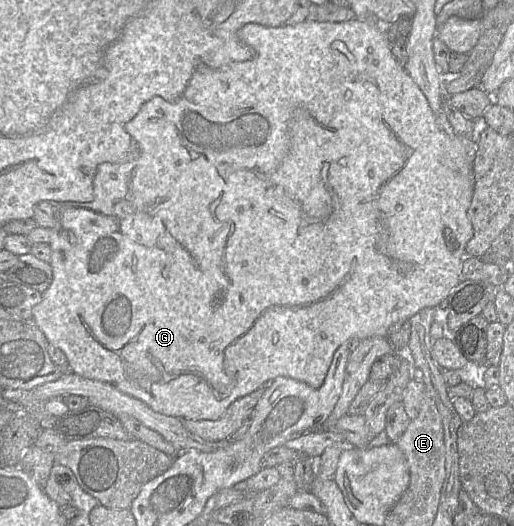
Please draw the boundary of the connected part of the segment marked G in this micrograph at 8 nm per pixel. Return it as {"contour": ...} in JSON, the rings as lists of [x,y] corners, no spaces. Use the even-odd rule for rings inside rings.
{"contour":[[[354,18],[346,22],[304,21],[293,26],[282,25],[267,27],[258,23],[247,23],[238,31],[242,42],[252,47],[255,56],[247,61],[233,62],[220,69],[199,66],[192,74],[182,96],[174,102],[154,97],[144,103],[135,117],[126,123],[126,132],[133,137],[139,147],[139,155],[124,163],[102,163],[93,171],[93,199],[87,203],[55,204],[56,224],[52,229],[52,250],[50,266],[52,281],[42,293],[42,300],[32,309],[32,319],[45,335],[49,344],[61,349],[69,363],[69,371],[81,377],[106,382],[124,394],[130,395],[147,404],[153,411],[163,415],[190,420],[217,420],[237,399],[244,397],[262,386],[267,386],[279,376],[301,381],[312,388],[322,386],[337,348],[346,342],[386,336],[394,324],[409,320],[421,309],[438,307],[460,281],[462,262],[466,254],[466,245],[473,237],[473,226],[467,211],[471,205],[475,177],[473,163],[477,143],[470,138],[446,133],[437,124],[429,102],[419,86],[410,77],[405,67],[400,65],[391,53],[391,47],[383,26],[374,19]]]}

